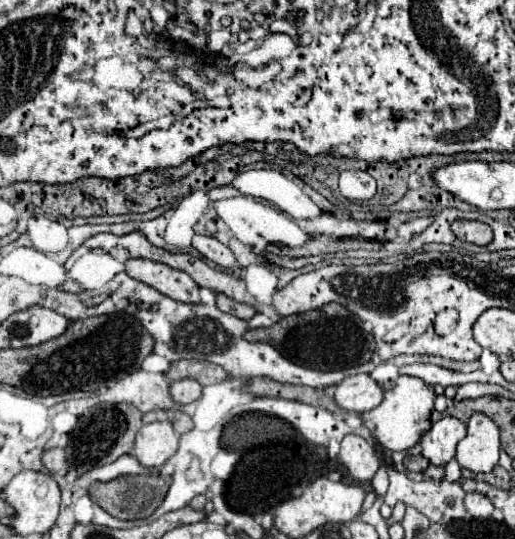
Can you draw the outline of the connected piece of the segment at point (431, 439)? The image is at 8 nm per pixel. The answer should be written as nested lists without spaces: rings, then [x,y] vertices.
[[[445,416],[433,422],[431,428],[421,434],[421,446],[423,446],[421,454],[429,462],[445,466],[455,456],[455,446],[461,438],[465,438],[465,434],[467,434],[465,422],[453,416]]]

